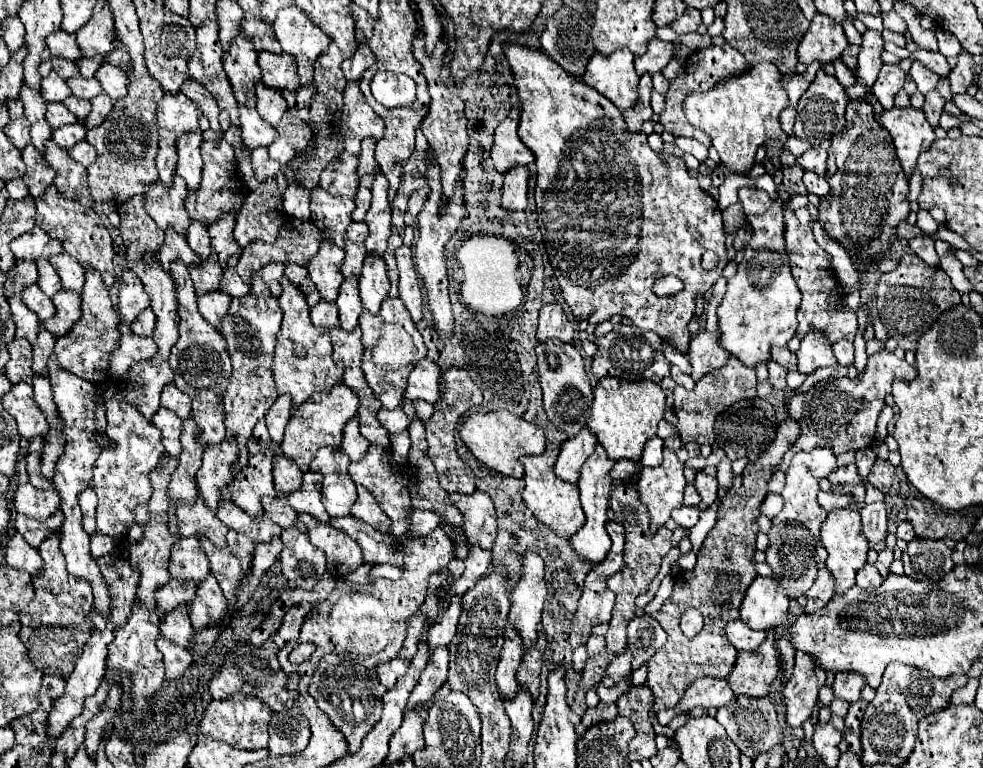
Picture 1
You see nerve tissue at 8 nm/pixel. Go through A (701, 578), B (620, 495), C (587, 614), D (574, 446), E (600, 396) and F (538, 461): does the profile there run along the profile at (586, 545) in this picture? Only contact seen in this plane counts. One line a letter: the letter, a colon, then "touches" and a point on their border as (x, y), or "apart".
A: apart
B: touches (610, 495)
C: touches (609, 547)
D: touches (584, 462)
E: touches (606, 452)
F: touches (582, 509)

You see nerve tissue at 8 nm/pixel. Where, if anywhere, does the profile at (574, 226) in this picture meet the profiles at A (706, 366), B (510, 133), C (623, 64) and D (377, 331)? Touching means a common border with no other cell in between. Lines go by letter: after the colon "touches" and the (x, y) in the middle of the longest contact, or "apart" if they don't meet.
A: touches (688, 344)
B: touches (521, 139)
C: touches (601, 94)
D: apart

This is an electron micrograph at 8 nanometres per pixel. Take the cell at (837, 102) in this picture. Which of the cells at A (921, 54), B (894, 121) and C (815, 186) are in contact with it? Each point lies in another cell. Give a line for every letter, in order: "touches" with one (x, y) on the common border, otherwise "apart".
A: apart
B: apart
C: apart

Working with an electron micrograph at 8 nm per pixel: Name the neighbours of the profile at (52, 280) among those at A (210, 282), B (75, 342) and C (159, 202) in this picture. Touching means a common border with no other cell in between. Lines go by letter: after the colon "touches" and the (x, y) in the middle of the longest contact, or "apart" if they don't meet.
A: apart
B: apart
C: apart

